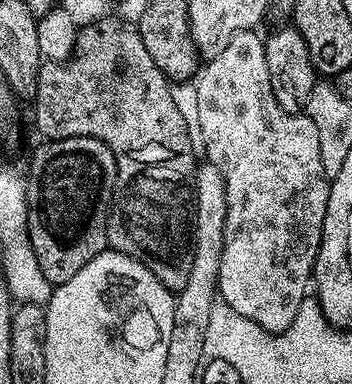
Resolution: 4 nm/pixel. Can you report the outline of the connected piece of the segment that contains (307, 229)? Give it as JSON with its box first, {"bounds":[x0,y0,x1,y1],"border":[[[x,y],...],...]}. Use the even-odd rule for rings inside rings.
{"bounds":[193,29,331,333],"border":[[[255,29],[233,33],[229,45],[202,64],[193,83],[195,119],[199,122],[198,138],[203,138],[207,150],[206,158],[221,169],[225,181],[227,208],[218,298],[266,331],[278,333],[293,323],[297,309],[308,298],[331,185],[325,165],[321,165],[315,124],[306,113],[294,115],[281,109],[277,97],[273,97],[271,74],[265,66],[264,36],[259,33]]]}

